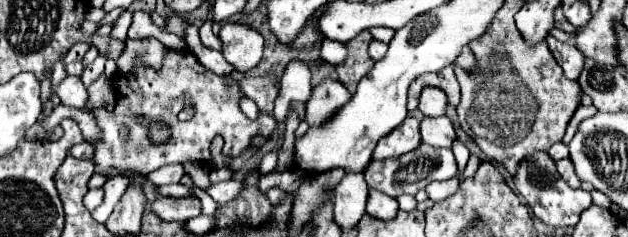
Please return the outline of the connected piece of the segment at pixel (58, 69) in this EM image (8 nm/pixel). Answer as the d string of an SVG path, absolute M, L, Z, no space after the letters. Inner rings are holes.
M61 58L61 61L58 61L53 66L53 72L52 72L52 79L51 79L51 87L53 94L55 93L55 89L60 84L60 82L67 76L67 72L64 69L64 63L63 59Z

